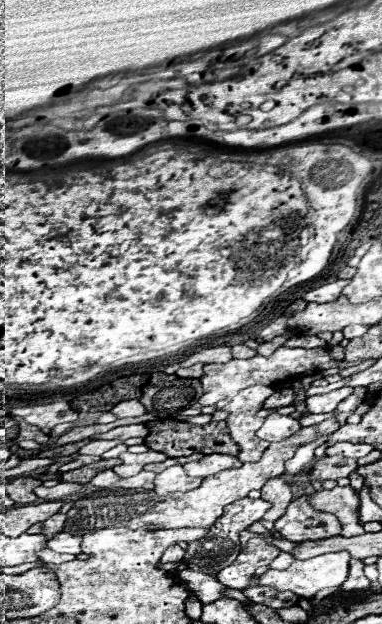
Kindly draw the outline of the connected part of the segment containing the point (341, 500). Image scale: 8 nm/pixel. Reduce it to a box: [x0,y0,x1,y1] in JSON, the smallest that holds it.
[309,486,363,536]

